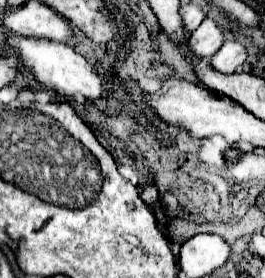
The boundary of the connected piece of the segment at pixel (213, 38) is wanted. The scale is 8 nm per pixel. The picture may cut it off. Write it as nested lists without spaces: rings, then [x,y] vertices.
[[[206,18],[188,38],[188,48],[196,60],[212,58],[212,54],[216,54],[216,50],[220,50],[222,44],[224,44],[224,32],[210,18]]]

